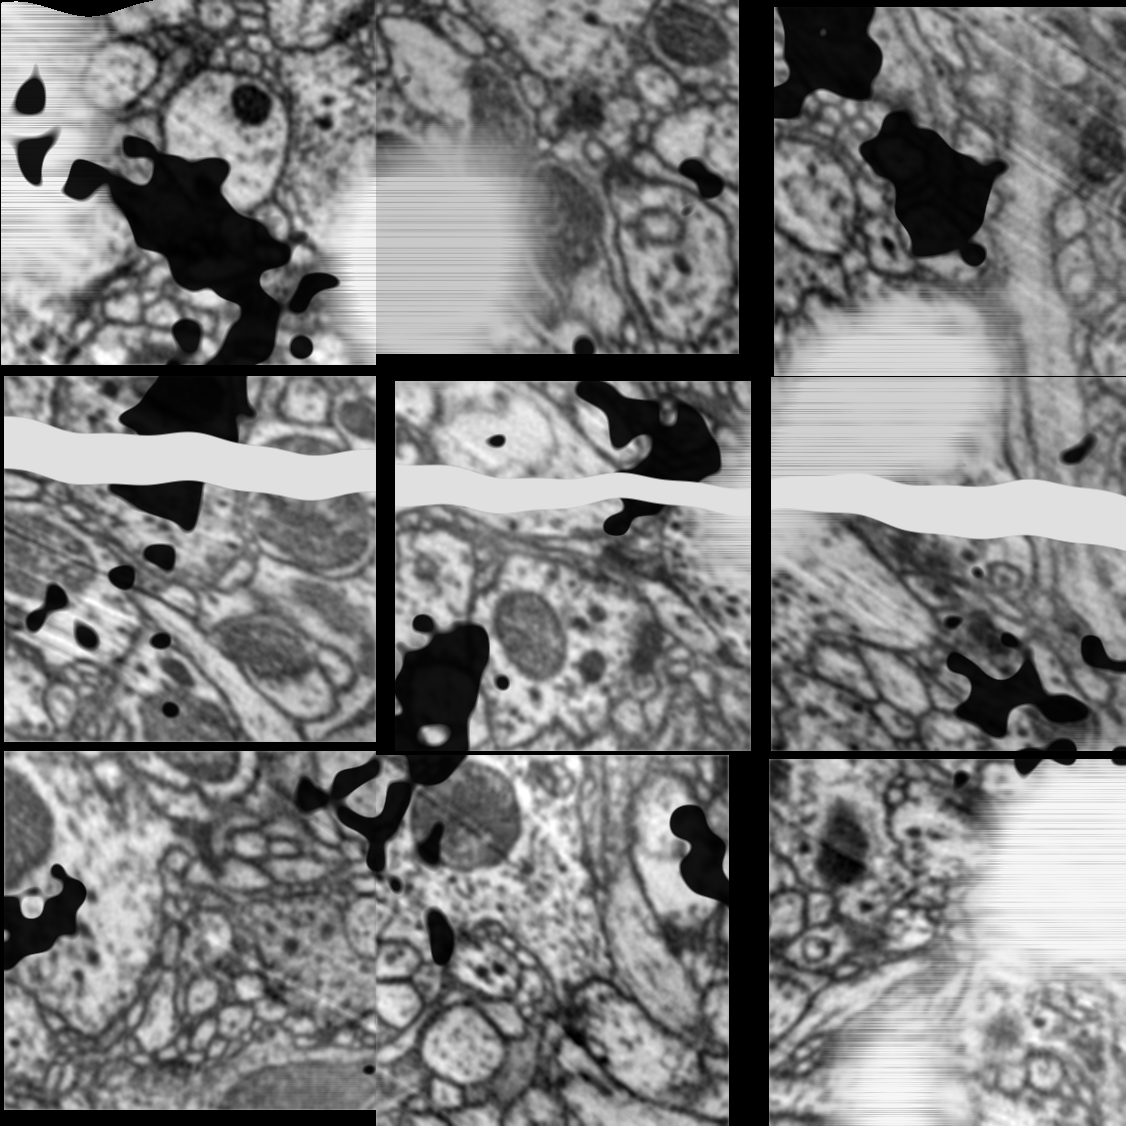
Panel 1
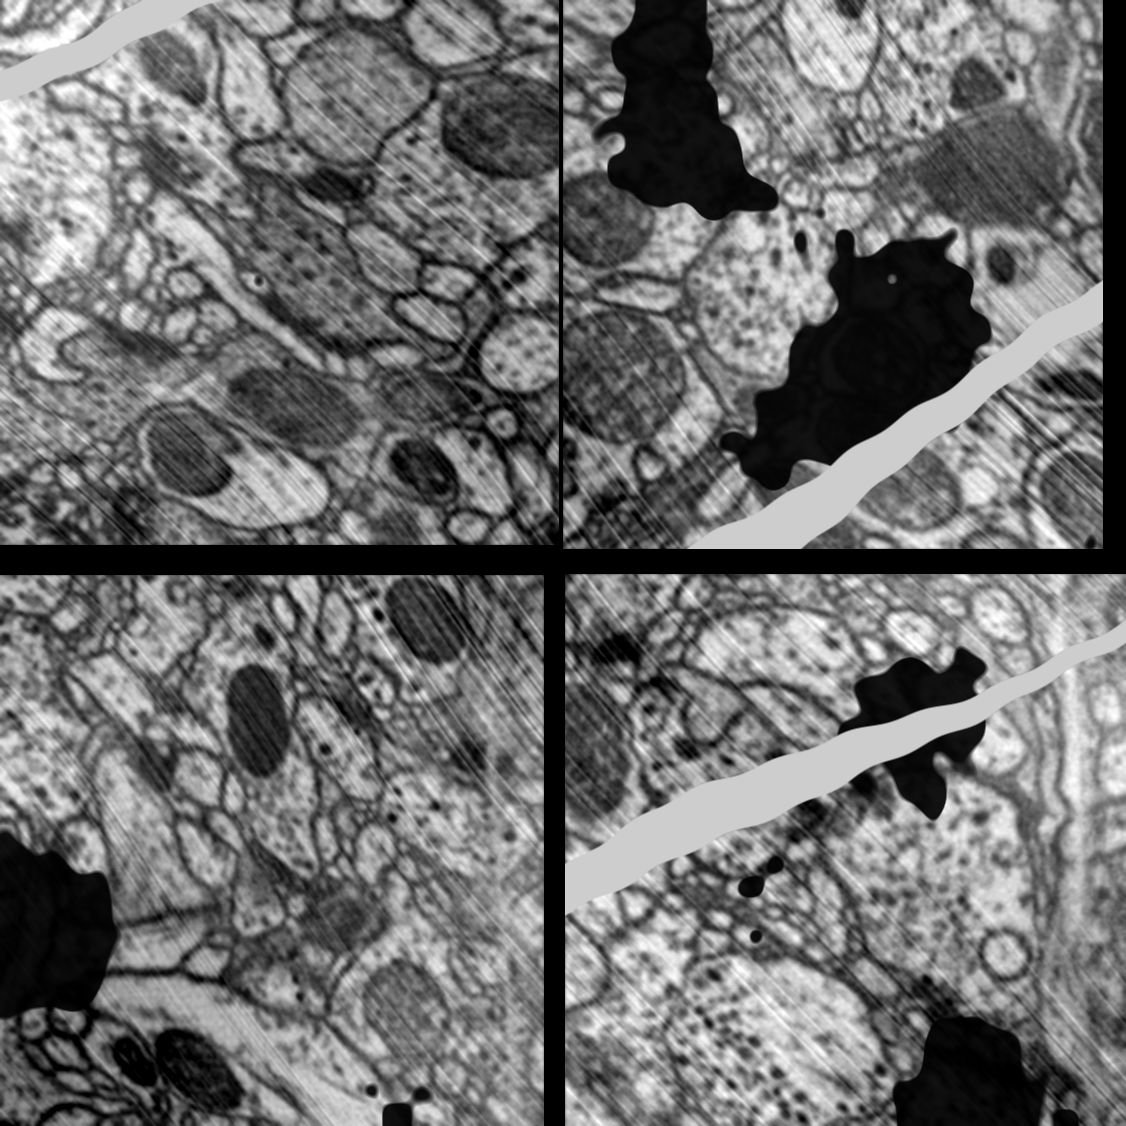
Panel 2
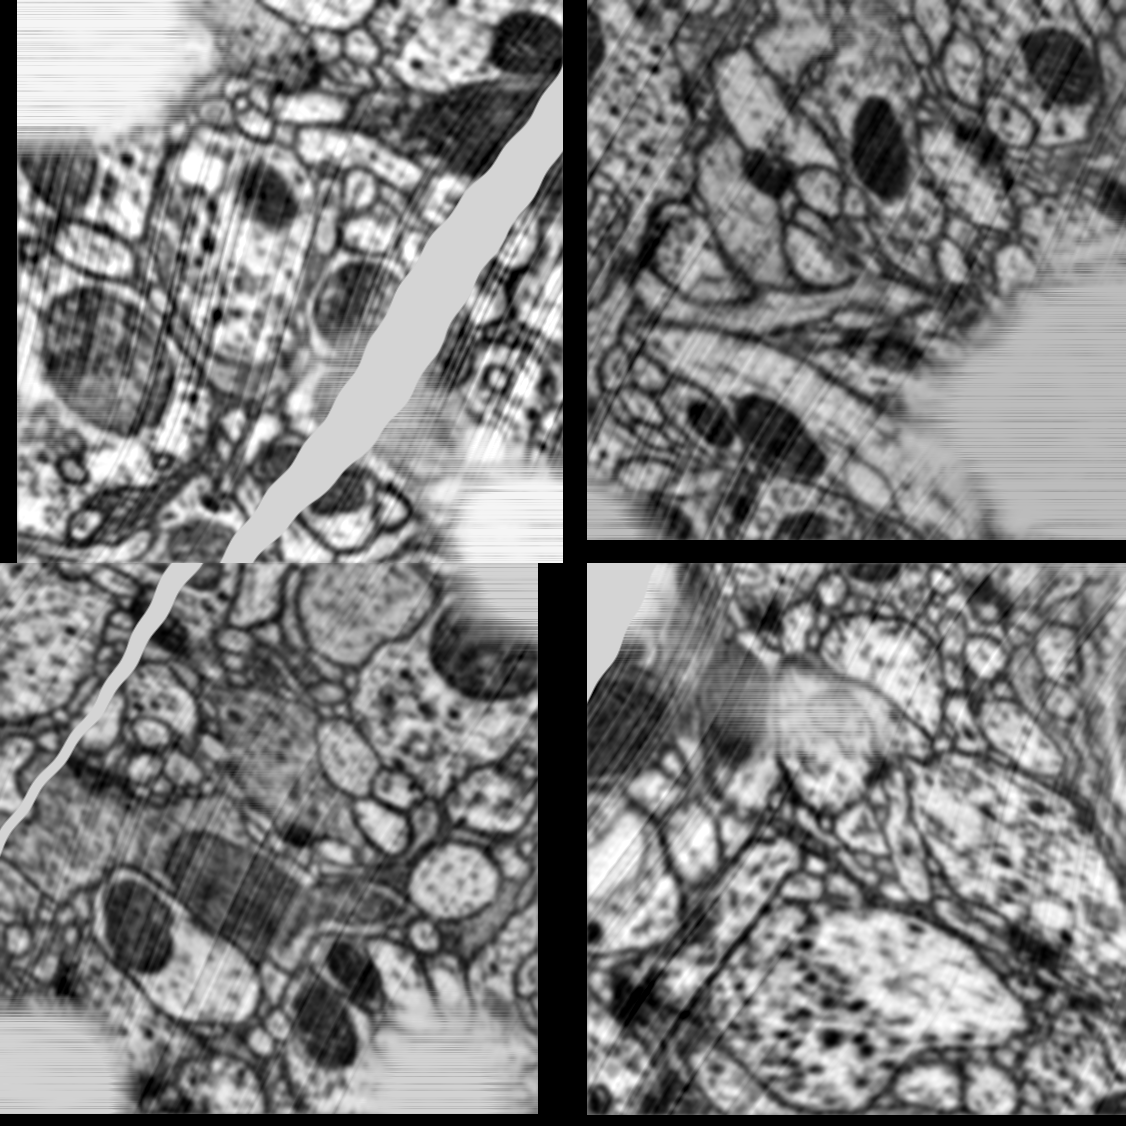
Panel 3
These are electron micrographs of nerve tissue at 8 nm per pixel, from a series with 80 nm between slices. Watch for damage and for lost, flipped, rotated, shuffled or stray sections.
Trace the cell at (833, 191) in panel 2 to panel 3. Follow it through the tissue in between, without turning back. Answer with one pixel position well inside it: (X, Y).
(346, 148)

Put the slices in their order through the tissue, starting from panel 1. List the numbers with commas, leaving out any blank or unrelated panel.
1, 3, 2

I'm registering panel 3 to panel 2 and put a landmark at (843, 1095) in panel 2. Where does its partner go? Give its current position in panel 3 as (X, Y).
(950, 1026)

